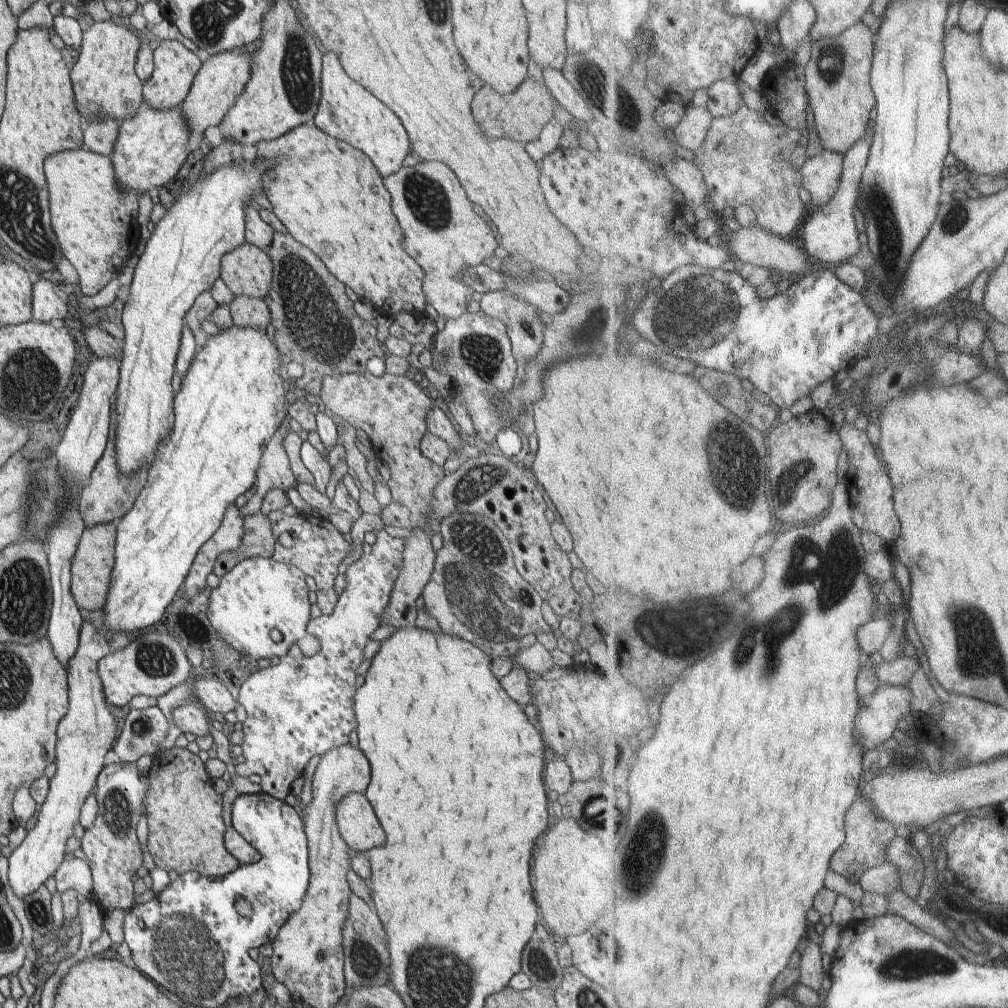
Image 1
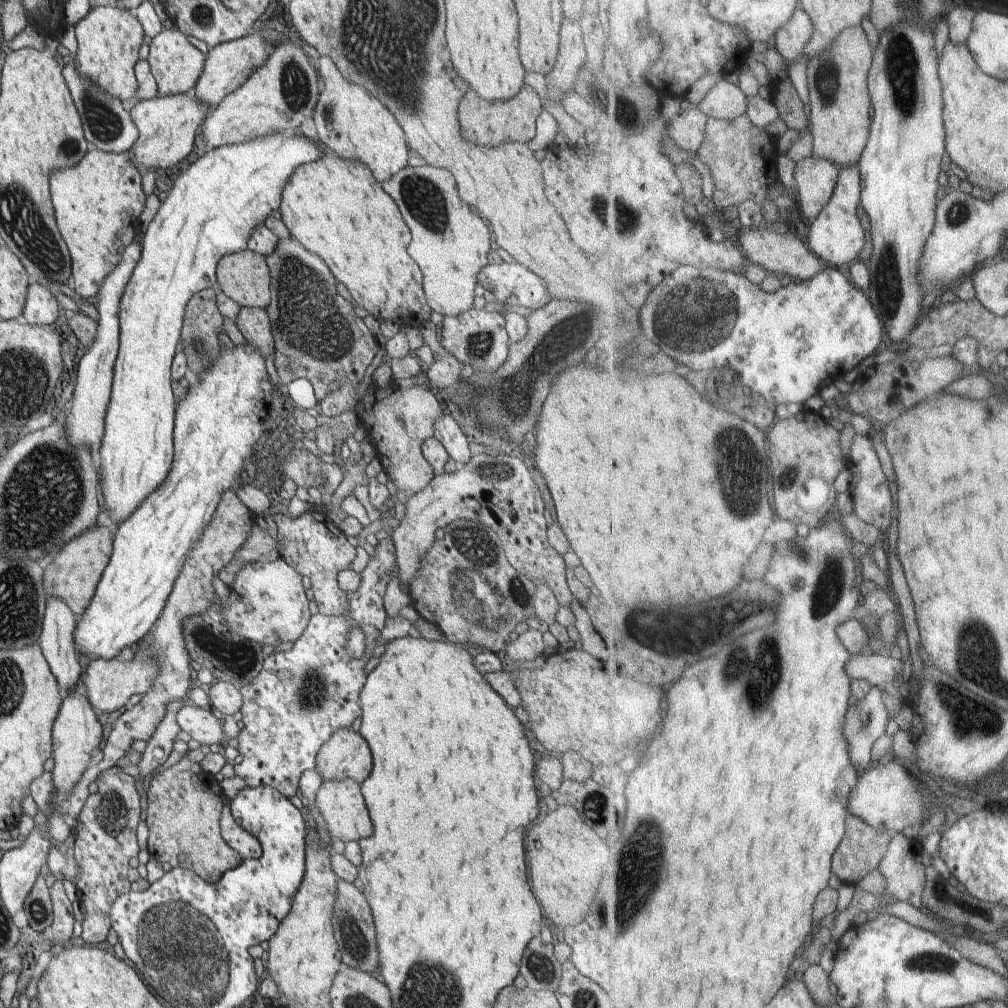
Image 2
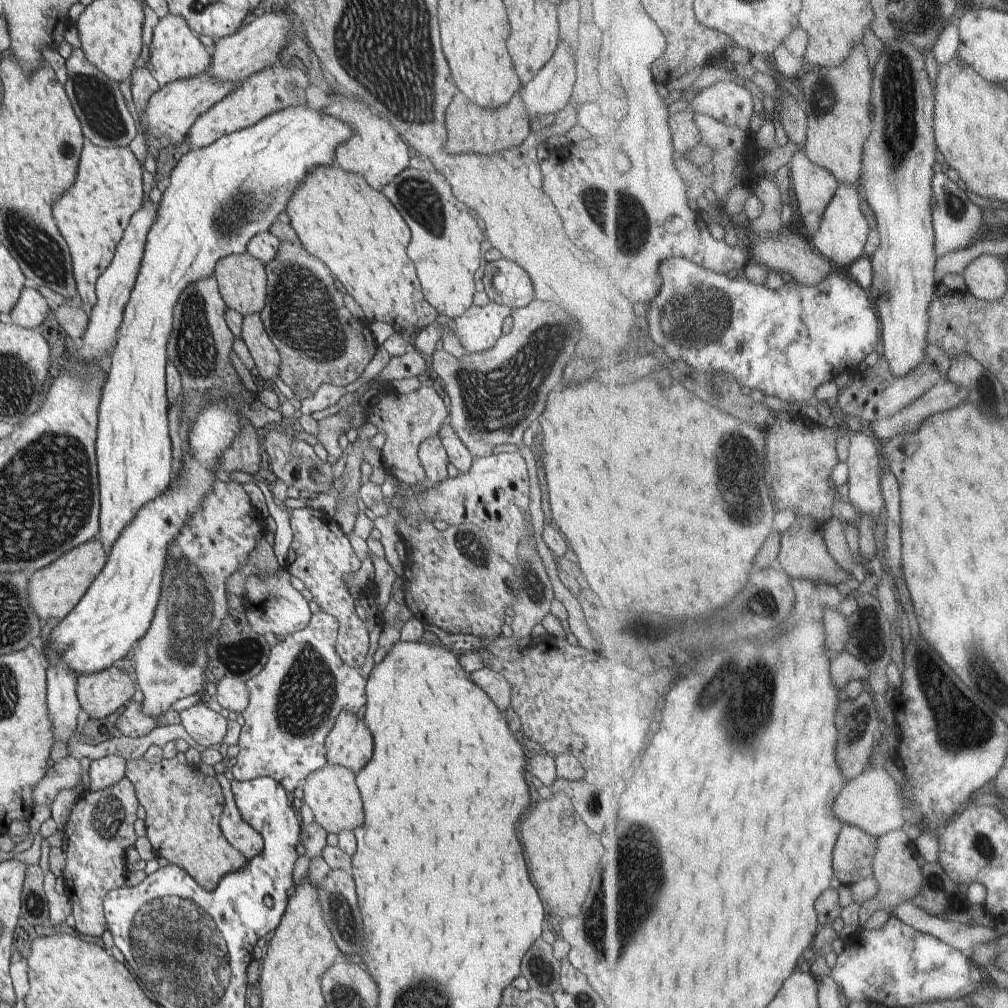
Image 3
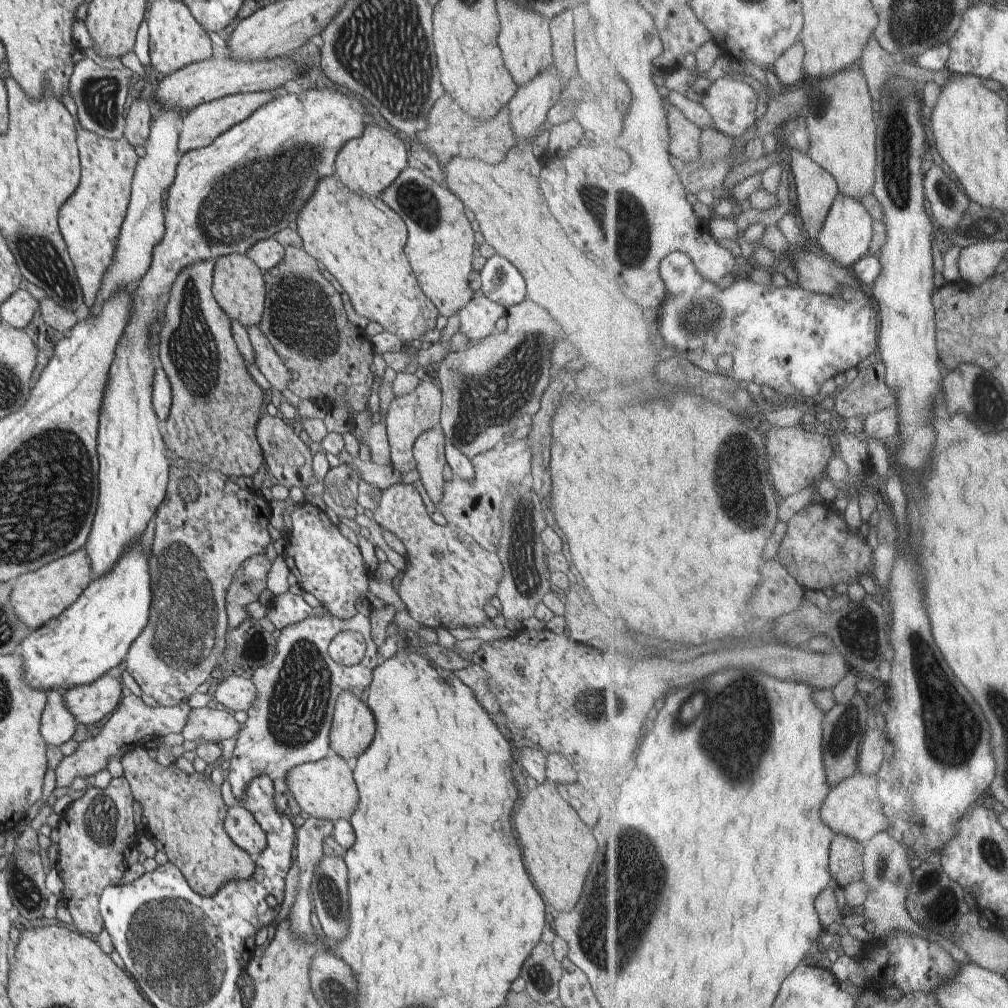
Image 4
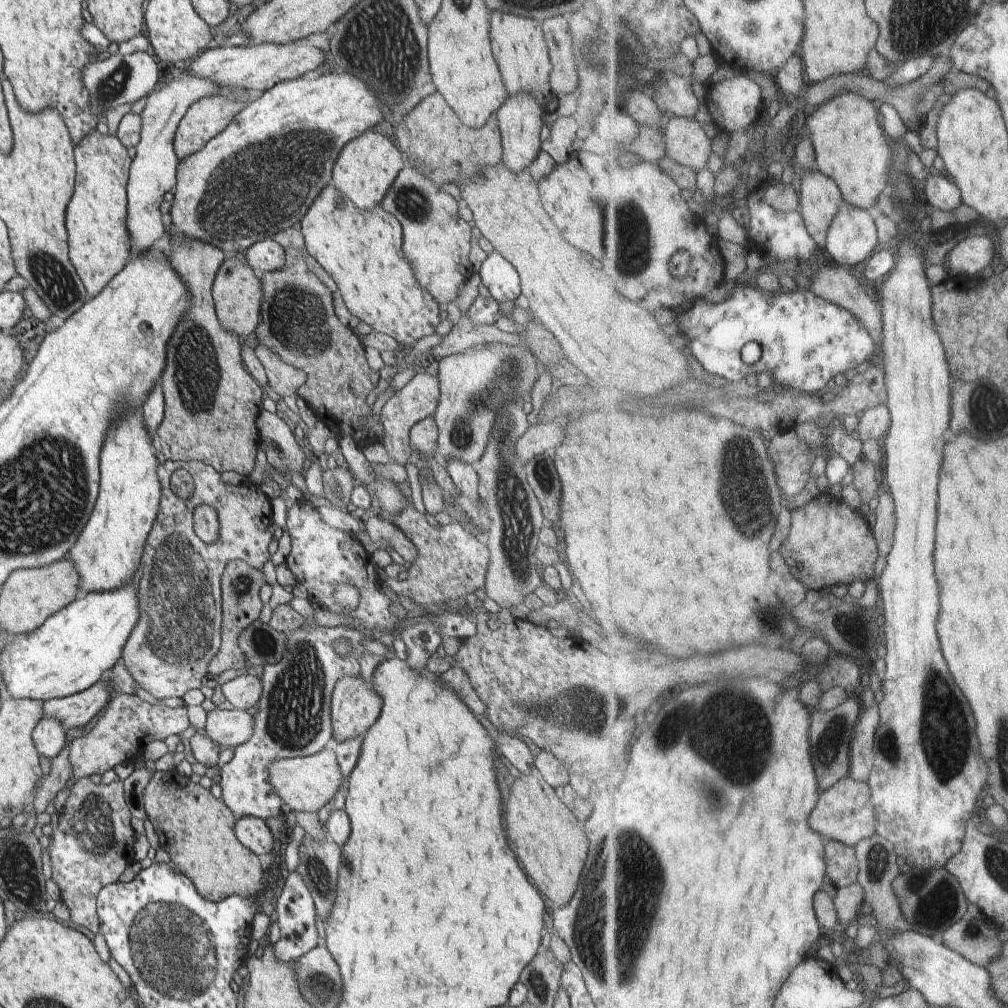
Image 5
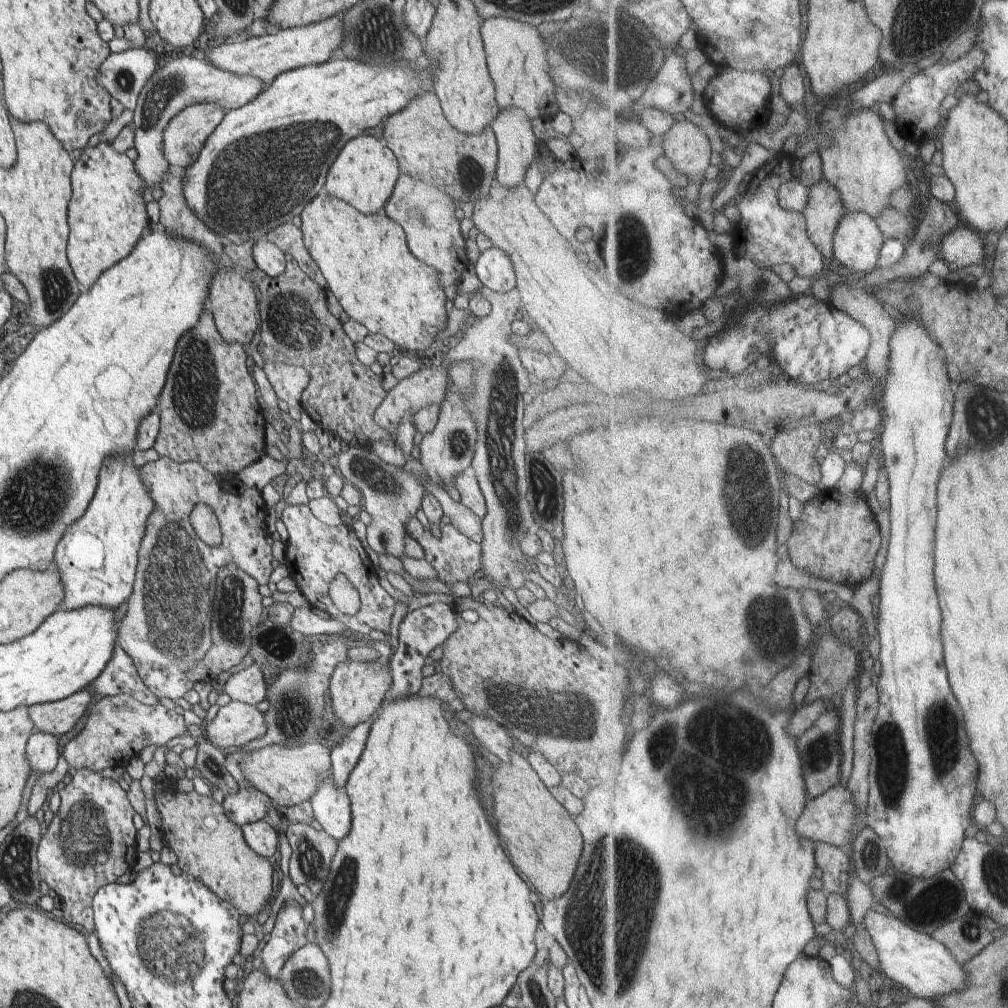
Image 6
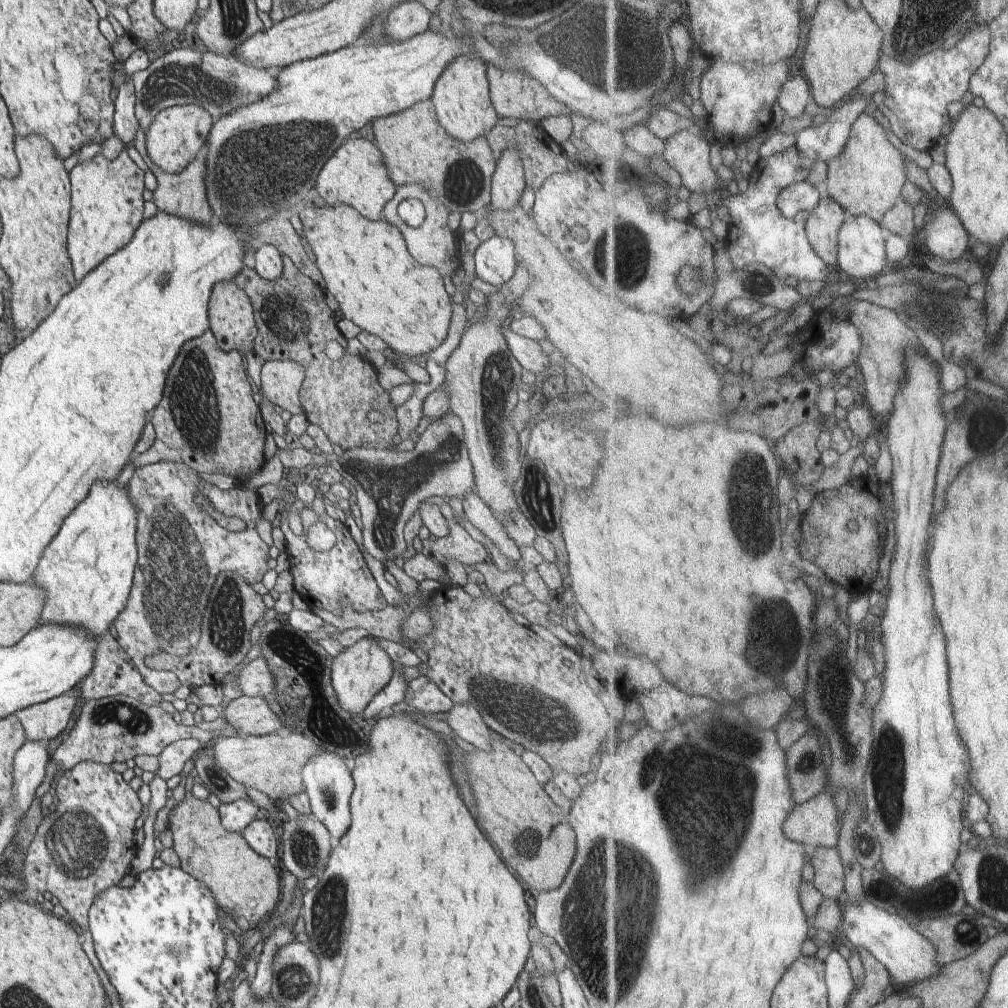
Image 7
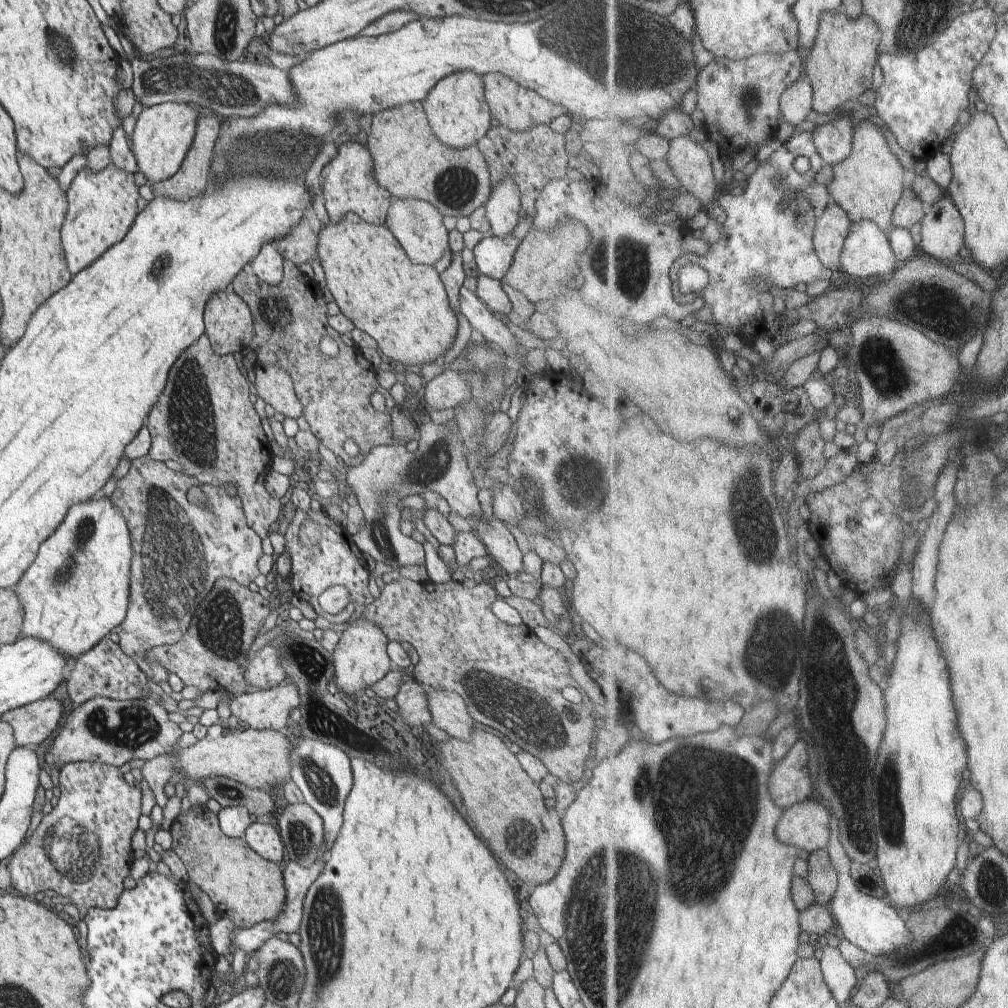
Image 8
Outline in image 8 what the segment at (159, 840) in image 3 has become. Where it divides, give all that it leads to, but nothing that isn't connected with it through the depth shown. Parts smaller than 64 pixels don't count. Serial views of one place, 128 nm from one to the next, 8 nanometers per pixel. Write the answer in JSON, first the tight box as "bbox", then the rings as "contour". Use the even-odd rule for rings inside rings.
{"bbox":[171,804,286,929],"contour":[[[206,804],[192,805],[178,818],[178,822],[180,822],[180,830],[176,832],[178,824],[174,824],[174,828],[172,828],[174,846],[171,846],[171,849],[182,858],[182,862],[186,864],[189,879],[208,894],[220,916],[230,918],[235,922],[237,928],[241,929],[247,929],[278,916],[282,910],[286,892],[282,864],[266,860],[254,852],[243,837],[226,836],[220,828],[217,814],[210,811]]]}

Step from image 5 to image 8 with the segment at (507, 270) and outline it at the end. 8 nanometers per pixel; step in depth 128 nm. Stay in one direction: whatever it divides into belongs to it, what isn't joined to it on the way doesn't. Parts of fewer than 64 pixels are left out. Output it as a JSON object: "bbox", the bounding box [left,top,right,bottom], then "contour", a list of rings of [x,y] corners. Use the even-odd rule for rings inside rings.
{"bbox":[473,214,532,281],"contour":[[[526,214],[526,217],[517,223],[512,233],[504,237],[492,234],[484,236],[473,248],[479,274],[504,281],[506,273],[512,266],[516,248],[527,236],[532,226],[532,219]]]}

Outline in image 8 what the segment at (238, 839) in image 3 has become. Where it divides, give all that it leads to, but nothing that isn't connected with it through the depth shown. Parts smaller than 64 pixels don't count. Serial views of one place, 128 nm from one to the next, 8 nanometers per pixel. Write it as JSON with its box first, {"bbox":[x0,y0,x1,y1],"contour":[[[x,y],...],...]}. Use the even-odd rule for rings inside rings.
{"bbox":[244,822,285,864],"contour":[[[254,822],[245,830],[244,840],[254,852],[266,860],[283,864],[285,862],[284,846],[279,831],[270,823]]]}

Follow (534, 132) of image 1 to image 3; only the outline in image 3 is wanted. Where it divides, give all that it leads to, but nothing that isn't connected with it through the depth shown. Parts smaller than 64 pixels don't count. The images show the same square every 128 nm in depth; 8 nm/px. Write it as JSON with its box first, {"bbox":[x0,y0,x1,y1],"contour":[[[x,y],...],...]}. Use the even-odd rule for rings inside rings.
{"bbox":[448,94,531,155],"contour":[[[456,94],[454,102],[448,106],[448,152],[474,152],[479,155],[495,155],[504,148],[522,144],[531,133],[531,121],[525,102],[516,94],[504,108],[480,108],[472,104],[464,94]]]}

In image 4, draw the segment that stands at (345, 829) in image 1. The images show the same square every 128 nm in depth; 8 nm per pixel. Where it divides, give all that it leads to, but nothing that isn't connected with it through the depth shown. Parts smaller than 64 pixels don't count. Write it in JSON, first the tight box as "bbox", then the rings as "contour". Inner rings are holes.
{"bbox":[287,753,359,824],"contour":[[[330,753],[322,760],[294,767],[287,774],[287,785],[298,806],[310,817],[328,819],[333,824],[340,819],[350,820],[359,803],[359,792],[353,770],[347,760]]]}

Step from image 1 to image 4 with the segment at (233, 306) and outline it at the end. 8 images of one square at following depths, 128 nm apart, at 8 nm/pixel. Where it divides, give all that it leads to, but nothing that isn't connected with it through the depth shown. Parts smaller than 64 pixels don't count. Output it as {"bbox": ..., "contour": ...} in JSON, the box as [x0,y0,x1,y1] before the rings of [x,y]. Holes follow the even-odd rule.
{"bbox":[247,325,296,391],"contour":[[[250,325],[247,331],[250,334],[250,342],[252,342],[254,351],[253,360],[258,370],[274,389],[279,391],[286,389],[288,381],[296,374],[284,364],[266,335],[260,330],[259,325]]]}

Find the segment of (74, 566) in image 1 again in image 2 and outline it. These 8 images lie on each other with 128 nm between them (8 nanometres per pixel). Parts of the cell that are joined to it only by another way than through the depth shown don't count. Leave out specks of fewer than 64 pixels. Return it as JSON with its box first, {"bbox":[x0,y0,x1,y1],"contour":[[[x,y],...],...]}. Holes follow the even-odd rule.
{"bbox":[43,525,113,618],"contour":[[[94,525],[92,528],[82,531],[77,537],[67,542],[61,551],[52,559],[44,563],[43,585],[47,600],[50,597],[60,597],[80,618],[91,603],[102,573],[108,564],[113,549],[113,535],[106,526]]]}

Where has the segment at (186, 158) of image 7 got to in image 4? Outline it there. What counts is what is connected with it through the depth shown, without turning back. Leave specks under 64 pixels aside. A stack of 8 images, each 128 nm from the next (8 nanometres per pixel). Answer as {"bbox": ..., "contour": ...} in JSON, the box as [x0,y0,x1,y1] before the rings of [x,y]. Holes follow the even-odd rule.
{"bbox":[177,88,284,153],"contour":[[[278,88],[278,90],[272,89],[271,91],[264,92],[248,91],[247,93],[236,93],[207,103],[202,103],[195,109],[188,111],[181,118],[180,123],[179,143],[177,144],[180,152],[185,153],[190,149],[199,149],[212,144],[217,136],[220,136],[229,128],[246,120],[256,109],[270,102],[282,92],[284,92],[284,88]]]}

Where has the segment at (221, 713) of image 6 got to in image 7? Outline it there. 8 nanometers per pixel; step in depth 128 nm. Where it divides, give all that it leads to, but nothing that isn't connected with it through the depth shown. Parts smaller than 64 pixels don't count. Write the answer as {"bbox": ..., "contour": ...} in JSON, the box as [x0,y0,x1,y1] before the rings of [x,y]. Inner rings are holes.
{"bbox":[222,695,284,737],"contour":[[[242,695],[222,708],[223,720],[232,728],[236,728],[241,737],[259,737],[282,732],[284,726],[269,708],[266,699]]]}

